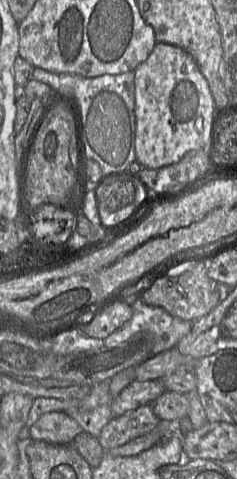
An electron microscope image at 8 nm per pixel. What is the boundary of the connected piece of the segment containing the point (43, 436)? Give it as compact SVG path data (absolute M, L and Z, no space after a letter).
M64 412L43 414L31 427L29 435L32 440L51 444L71 444L77 435L82 433L81 426Z

